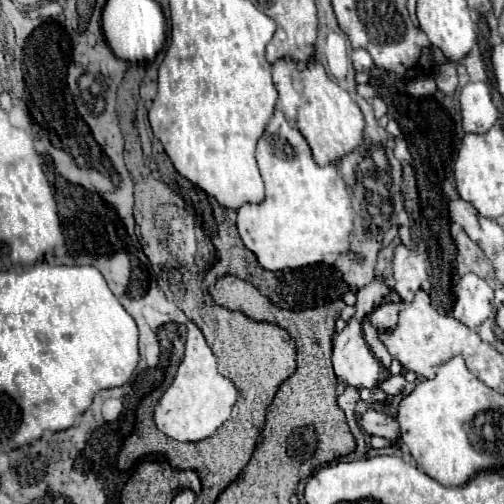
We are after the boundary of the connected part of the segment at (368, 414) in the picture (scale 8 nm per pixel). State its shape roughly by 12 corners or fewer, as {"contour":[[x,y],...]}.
{"contour":[[374,408],[362,414],[360,426],[370,436],[394,440],[396,418]]}

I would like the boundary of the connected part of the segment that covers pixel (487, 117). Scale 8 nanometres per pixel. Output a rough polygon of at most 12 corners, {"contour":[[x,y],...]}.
{"contour":[[484,82],[460,90],[462,126],[488,132],[498,110]]}

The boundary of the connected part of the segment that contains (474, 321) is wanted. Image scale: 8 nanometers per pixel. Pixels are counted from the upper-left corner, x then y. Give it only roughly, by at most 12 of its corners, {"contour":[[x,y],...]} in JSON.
{"contour":[[476,274],[458,278],[454,318],[480,326],[494,290]]}

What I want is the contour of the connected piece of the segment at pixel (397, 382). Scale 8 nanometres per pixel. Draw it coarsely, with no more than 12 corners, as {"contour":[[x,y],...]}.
{"contour":[[391,375],[380,388],[388,395],[395,396],[406,385],[403,375]]}

